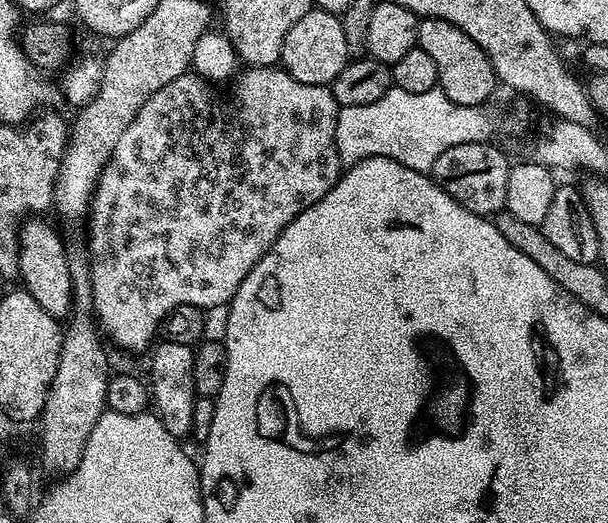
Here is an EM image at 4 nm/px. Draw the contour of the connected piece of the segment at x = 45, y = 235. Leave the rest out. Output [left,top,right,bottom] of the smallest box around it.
[19,218,73,318]

